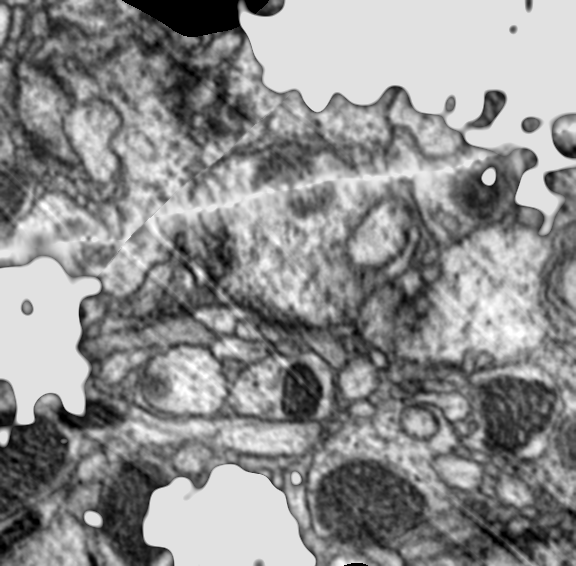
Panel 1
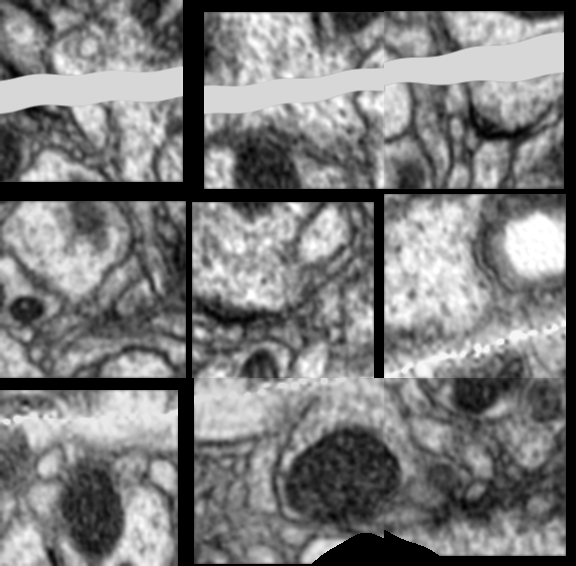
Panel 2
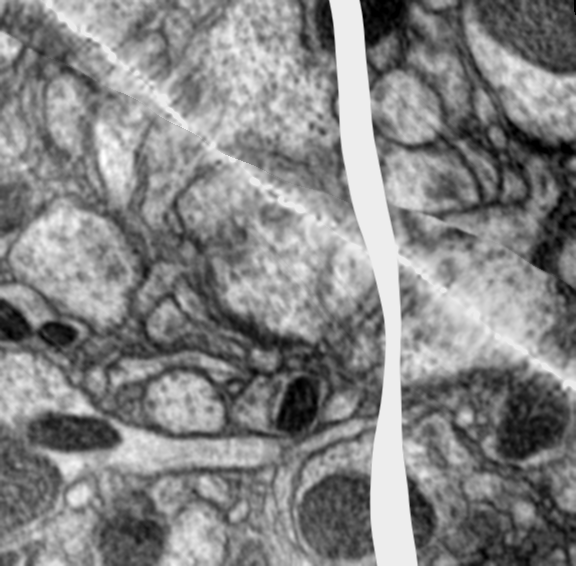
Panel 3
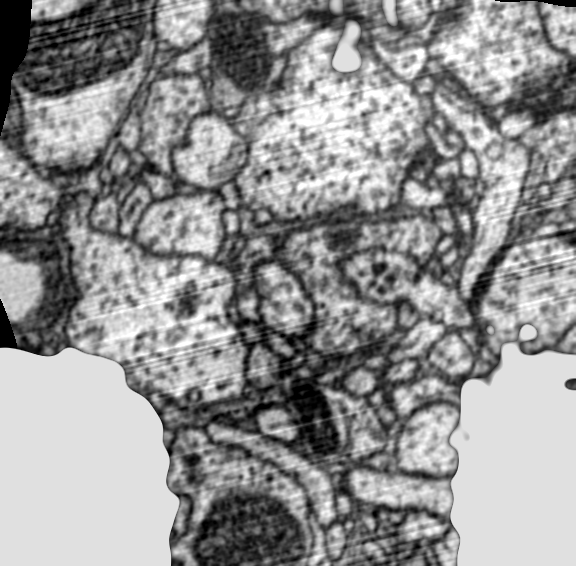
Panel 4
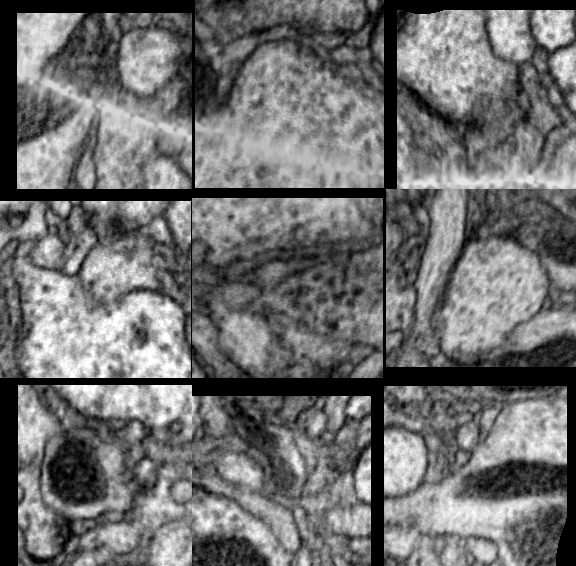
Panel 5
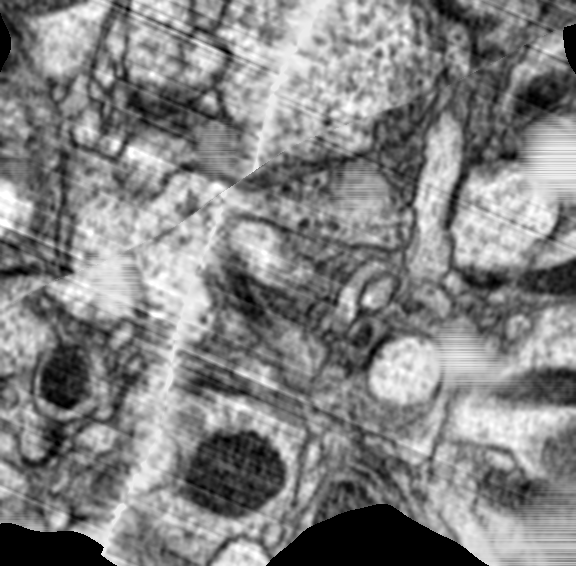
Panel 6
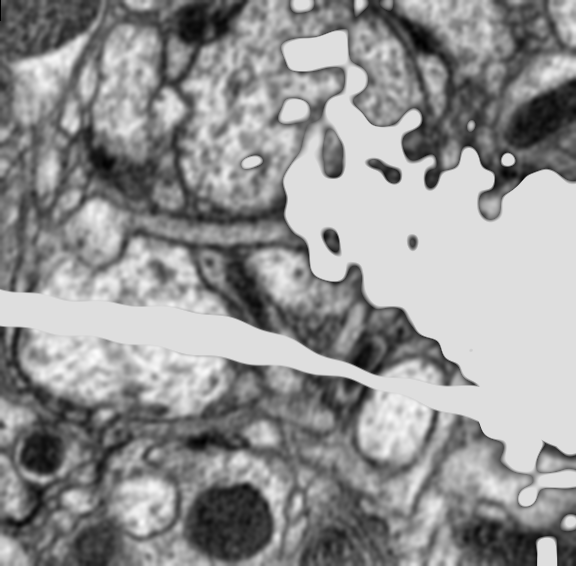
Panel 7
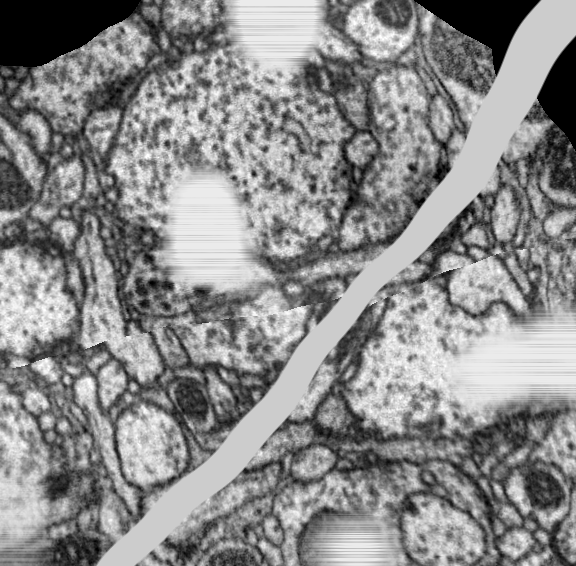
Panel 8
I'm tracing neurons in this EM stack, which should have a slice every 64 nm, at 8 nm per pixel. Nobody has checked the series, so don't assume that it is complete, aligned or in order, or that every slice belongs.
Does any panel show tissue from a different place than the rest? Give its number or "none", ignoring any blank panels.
none

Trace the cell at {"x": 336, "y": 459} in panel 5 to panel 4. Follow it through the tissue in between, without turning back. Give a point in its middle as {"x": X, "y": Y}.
{"x": 386, "y": 416}

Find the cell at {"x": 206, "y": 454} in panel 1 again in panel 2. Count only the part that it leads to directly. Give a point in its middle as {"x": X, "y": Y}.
{"x": 132, "y": 467}

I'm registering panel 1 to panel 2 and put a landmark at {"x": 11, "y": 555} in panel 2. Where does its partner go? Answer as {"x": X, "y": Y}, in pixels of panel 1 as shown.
{"x": 51, "y": 560}

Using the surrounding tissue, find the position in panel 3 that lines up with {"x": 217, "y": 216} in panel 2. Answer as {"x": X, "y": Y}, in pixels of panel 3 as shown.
{"x": 243, "y": 232}

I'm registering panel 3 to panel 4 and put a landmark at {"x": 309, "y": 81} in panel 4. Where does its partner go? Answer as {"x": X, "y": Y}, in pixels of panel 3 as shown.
{"x": 282, "y": 29}

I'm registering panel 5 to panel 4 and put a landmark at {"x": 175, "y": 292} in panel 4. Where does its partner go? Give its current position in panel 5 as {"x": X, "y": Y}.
{"x": 125, "y": 323}

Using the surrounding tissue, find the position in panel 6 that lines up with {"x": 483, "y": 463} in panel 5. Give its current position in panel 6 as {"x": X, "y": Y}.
{"x": 504, "y": 371}

